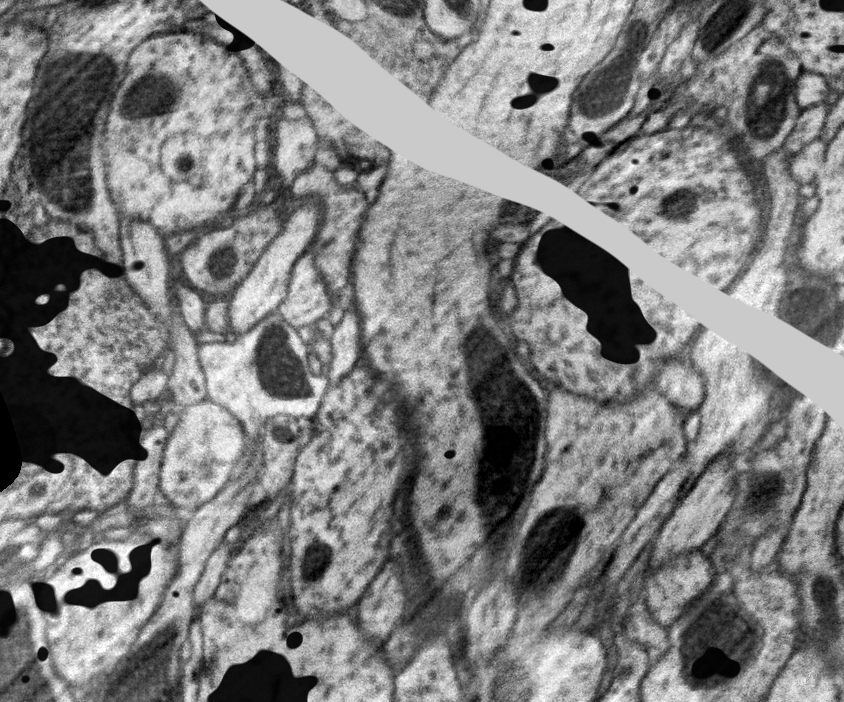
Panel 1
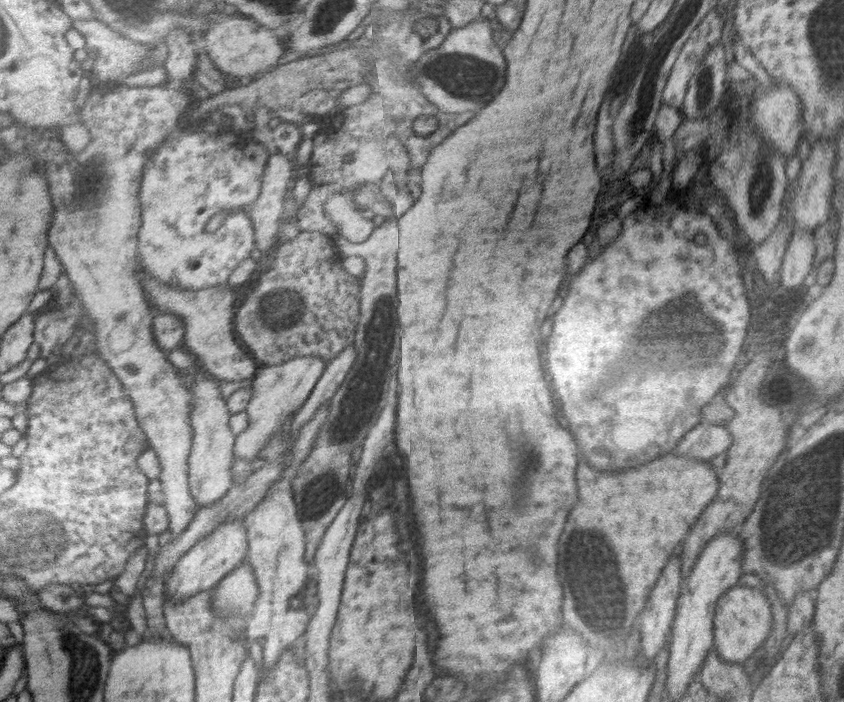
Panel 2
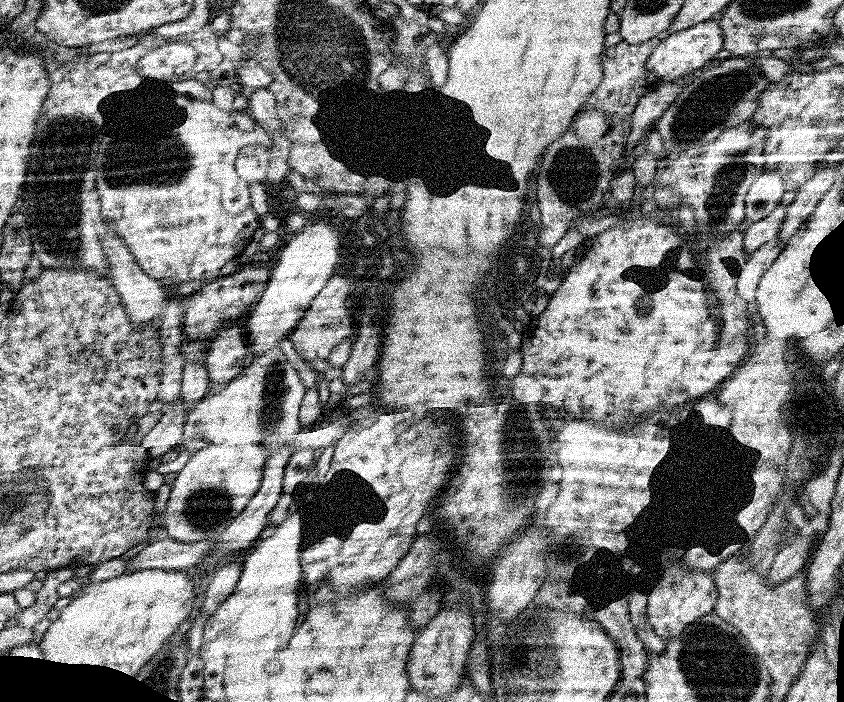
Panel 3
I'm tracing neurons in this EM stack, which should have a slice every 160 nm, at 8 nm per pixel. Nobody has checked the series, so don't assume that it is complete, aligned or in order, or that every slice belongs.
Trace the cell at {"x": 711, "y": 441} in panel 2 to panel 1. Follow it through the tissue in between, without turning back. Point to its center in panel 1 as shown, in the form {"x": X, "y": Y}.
{"x": 679, "y": 382}

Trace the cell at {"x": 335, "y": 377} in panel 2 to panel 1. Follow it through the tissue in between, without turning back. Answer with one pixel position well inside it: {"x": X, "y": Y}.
{"x": 310, "y": 296}

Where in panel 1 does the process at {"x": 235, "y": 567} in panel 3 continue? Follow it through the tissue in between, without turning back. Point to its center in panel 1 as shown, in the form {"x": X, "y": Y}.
{"x": 220, "y": 561}

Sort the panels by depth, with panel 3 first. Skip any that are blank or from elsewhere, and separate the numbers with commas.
3, 1, 2

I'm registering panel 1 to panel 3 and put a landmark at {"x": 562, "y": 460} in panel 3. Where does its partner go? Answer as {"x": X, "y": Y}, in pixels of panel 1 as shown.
{"x": 547, "y": 423}

